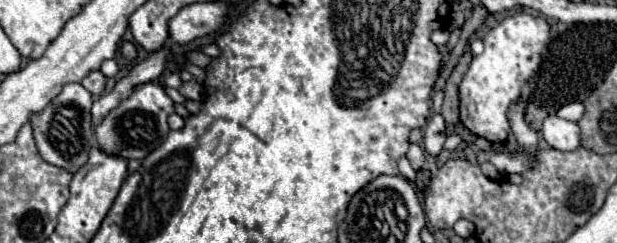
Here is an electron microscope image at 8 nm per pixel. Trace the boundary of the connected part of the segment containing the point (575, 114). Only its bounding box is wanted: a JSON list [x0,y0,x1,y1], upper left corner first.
[556,102,586,122]

